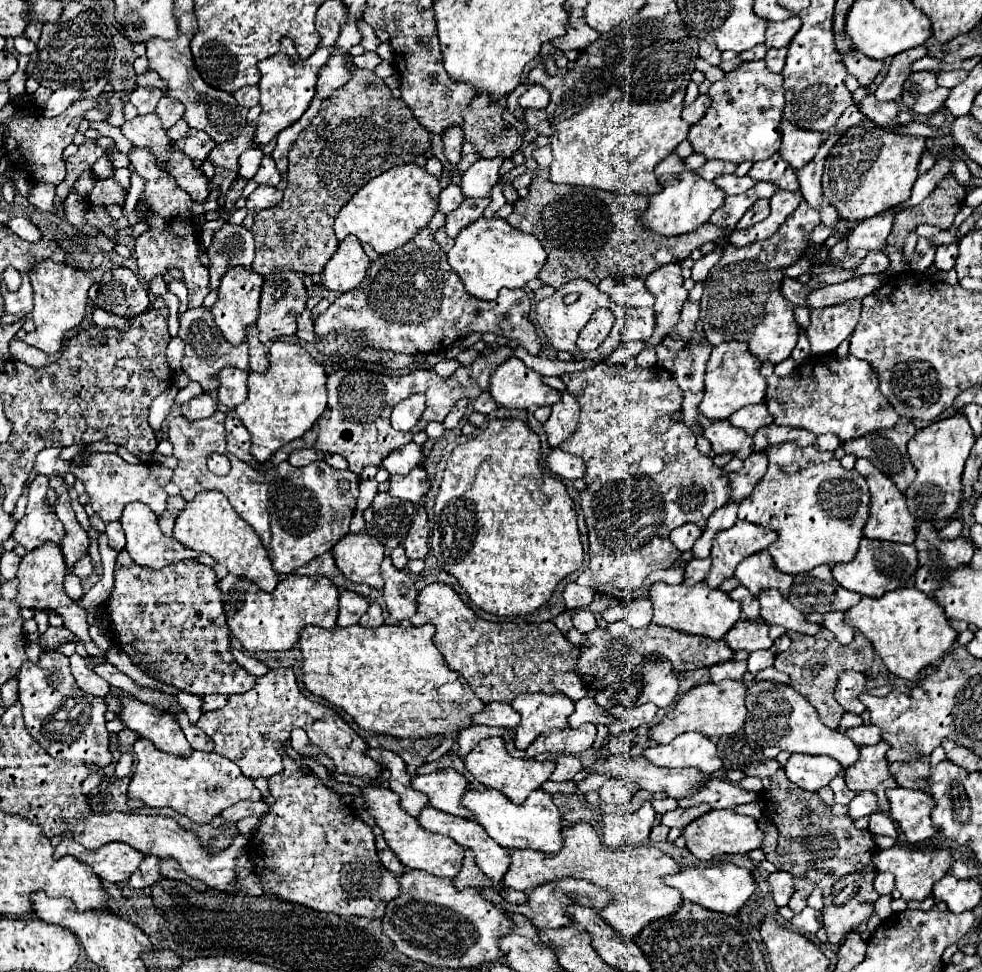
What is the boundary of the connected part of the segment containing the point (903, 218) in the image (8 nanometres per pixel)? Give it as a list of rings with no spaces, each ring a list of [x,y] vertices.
[[[947,173],[939,185],[931,191],[923,203],[907,209],[899,209],[893,219],[893,229],[887,237],[887,243],[893,247],[903,247],[905,237],[917,227],[917,225],[935,225],[939,229],[949,229],[957,211],[965,203],[965,189],[955,181],[951,173]]]

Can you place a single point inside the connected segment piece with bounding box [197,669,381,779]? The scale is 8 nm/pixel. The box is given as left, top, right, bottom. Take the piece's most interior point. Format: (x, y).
(245, 730)

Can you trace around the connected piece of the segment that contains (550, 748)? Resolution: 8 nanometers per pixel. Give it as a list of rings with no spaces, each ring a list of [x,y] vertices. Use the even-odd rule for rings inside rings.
[[[587,723],[587,725],[581,725],[579,729],[557,729],[557,731],[549,731],[549,733],[543,733],[541,737],[537,737],[527,749],[525,749],[525,757],[527,759],[535,759],[543,753],[571,753],[571,755],[577,755],[585,749],[589,749],[593,745],[593,739],[595,739],[595,725]]]

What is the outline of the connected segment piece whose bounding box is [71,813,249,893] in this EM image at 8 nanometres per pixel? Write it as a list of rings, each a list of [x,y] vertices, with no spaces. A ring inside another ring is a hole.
[[[107,813],[107,815],[89,815],[85,819],[77,819],[73,821],[73,839],[77,843],[81,843],[87,849],[99,849],[105,843],[111,841],[123,841],[129,843],[131,847],[135,847],[137,851],[145,853],[145,855],[157,855],[157,857],[173,857],[181,863],[183,871],[189,877],[195,877],[199,881],[203,881],[205,885],[225,891],[225,893],[237,893],[235,887],[235,859],[245,851],[247,847],[247,837],[245,835],[237,835],[233,839],[233,843],[223,849],[217,855],[209,855],[207,849],[203,845],[199,845],[197,837],[189,831],[185,831],[183,827],[179,827],[179,823],[175,819],[169,817],[157,817],[157,815],[137,815],[137,813]]]

